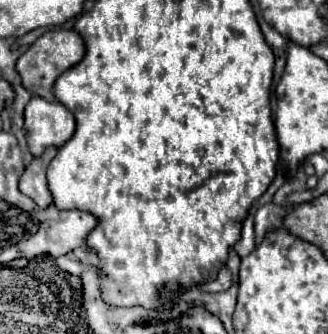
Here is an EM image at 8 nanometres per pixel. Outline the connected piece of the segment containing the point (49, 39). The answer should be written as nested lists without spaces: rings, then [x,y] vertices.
[[[58,28],[58,30],[52,30],[52,32],[46,32],[44,36],[40,36],[16,62],[16,70],[22,78],[22,86],[34,94],[34,96],[40,96],[44,100],[54,100],[54,82],[56,78],[72,68],[74,64],[78,64],[84,56],[86,48],[84,48],[84,40],[78,32],[74,30],[64,30],[64,28]]]

